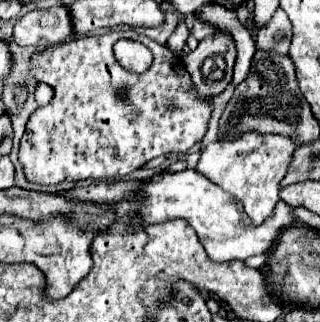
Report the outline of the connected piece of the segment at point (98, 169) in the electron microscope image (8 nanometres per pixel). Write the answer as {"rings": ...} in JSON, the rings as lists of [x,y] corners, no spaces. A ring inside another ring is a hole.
{"rings":[[[135,30],[87,36],[35,52],[31,56],[29,72],[35,80],[51,84],[55,88],[53,100],[31,114],[27,130],[21,138],[19,160],[23,164],[25,176],[27,180],[39,184],[57,184],[63,180],[85,178],[121,178],[137,168],[143,168],[145,162],[155,156],[183,154],[205,136],[209,118],[213,114],[213,102],[209,98],[203,98],[195,90],[191,78],[187,76],[187,70],[183,68],[181,58],[175,56],[167,46],[157,44],[155,40]],[[121,38],[137,40],[153,52],[153,64],[149,70],[145,70],[143,74],[135,74],[125,70],[117,62],[113,44]]]}

